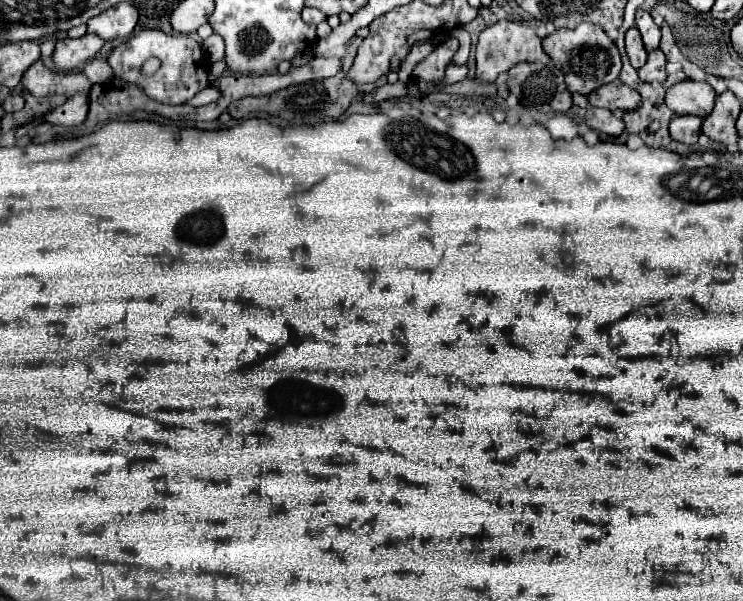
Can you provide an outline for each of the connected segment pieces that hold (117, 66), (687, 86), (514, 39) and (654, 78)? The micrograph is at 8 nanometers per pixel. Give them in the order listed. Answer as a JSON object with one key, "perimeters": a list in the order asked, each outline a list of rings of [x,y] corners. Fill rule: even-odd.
{"perimeters":[[[[145,29],[145,31],[139,31],[137,35],[133,35],[129,41],[115,47],[113,53],[109,55],[107,63],[111,65],[117,79],[127,81],[127,83],[137,83],[137,87],[141,87],[151,99],[155,99],[159,103],[169,103],[169,105],[185,103],[209,85],[207,83],[207,65],[205,65],[203,53],[201,53],[201,45],[191,35],[167,35],[163,31]],[[149,57],[161,59],[161,67],[153,77],[141,75],[141,65]]],[[[681,81],[667,89],[665,105],[675,115],[699,115],[707,117],[713,111],[715,103],[715,91],[709,83],[697,83],[697,81]]],[[[501,19],[495,25],[485,27],[481,31],[481,37],[477,43],[477,77],[481,81],[493,83],[499,77],[499,73],[509,71],[513,65],[517,65],[521,61],[549,63],[549,55],[543,51],[543,39],[535,33],[533,27],[517,23],[517,21]]],[[[655,49],[649,53],[647,63],[639,69],[639,79],[645,83],[663,83],[667,79],[665,55],[661,49]]]]}

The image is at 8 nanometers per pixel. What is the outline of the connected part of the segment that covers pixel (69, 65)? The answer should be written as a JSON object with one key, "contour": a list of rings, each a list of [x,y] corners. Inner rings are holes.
{"contour":[[[83,35],[79,39],[63,39],[55,43],[55,53],[53,53],[53,63],[59,71],[73,71],[93,59],[99,49],[103,47],[103,39],[97,35]]]}

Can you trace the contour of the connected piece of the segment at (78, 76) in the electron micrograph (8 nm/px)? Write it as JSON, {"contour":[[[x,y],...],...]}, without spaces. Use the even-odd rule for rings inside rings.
{"contour":[[[41,61],[33,63],[25,75],[23,75],[23,87],[35,95],[35,97],[45,97],[45,95],[65,95],[73,97],[75,93],[89,95],[91,81],[83,73],[57,73],[47,69]]]}

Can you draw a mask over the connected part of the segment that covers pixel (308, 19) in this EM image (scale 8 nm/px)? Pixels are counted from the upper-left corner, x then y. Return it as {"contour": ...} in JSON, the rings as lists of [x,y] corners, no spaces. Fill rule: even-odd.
{"contour":[[[305,7],[305,9],[301,11],[301,17],[303,17],[303,21],[305,21],[305,23],[315,23],[315,25],[327,19],[327,17],[325,17],[321,11],[311,9],[311,7]]]}

